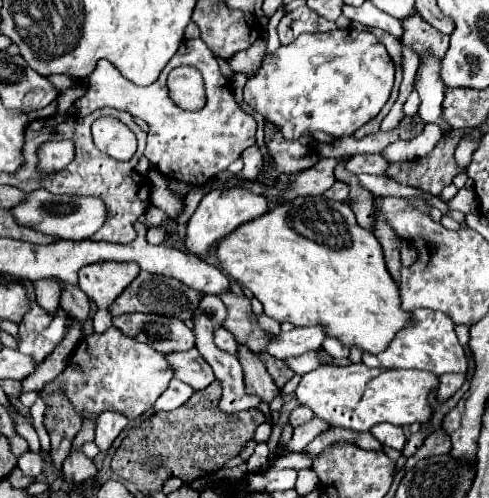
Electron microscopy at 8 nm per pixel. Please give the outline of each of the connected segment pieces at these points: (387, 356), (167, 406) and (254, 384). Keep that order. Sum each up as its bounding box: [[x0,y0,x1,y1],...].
[[363,308,467,376],[153,378,195,412],[237,346,279,404]]

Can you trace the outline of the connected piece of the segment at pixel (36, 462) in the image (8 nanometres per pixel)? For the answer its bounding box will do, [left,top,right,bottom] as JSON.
[17,452,43,478]

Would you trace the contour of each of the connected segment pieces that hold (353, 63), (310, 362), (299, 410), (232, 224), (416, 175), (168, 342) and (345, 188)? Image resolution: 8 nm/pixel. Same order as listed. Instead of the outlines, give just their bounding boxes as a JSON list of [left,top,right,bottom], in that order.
[[243,28,395,140],[283,348,333,374],[289,406,313,428],[185,186,269,256],[387,128,469,196],[113,312,195,354],[323,182,349,200]]

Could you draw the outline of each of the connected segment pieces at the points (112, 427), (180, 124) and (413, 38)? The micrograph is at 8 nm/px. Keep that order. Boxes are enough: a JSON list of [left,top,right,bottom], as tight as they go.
[[95,412,127,452],[71,38,257,186],[401,14,449,58]]

